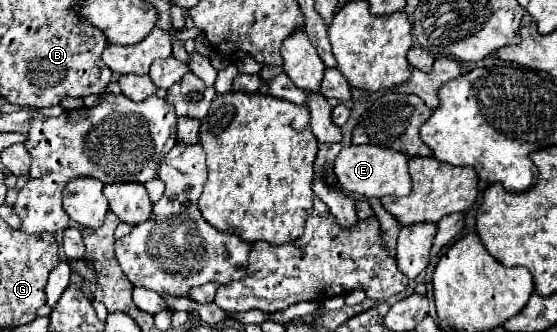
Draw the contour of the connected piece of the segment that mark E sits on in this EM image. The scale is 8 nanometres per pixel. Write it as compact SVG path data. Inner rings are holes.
M350 145L342 147L334 163L334 173L344 191L360 193L366 197L386 197L386 195L408 195L412 181L408 175L408 157L378 145Z

